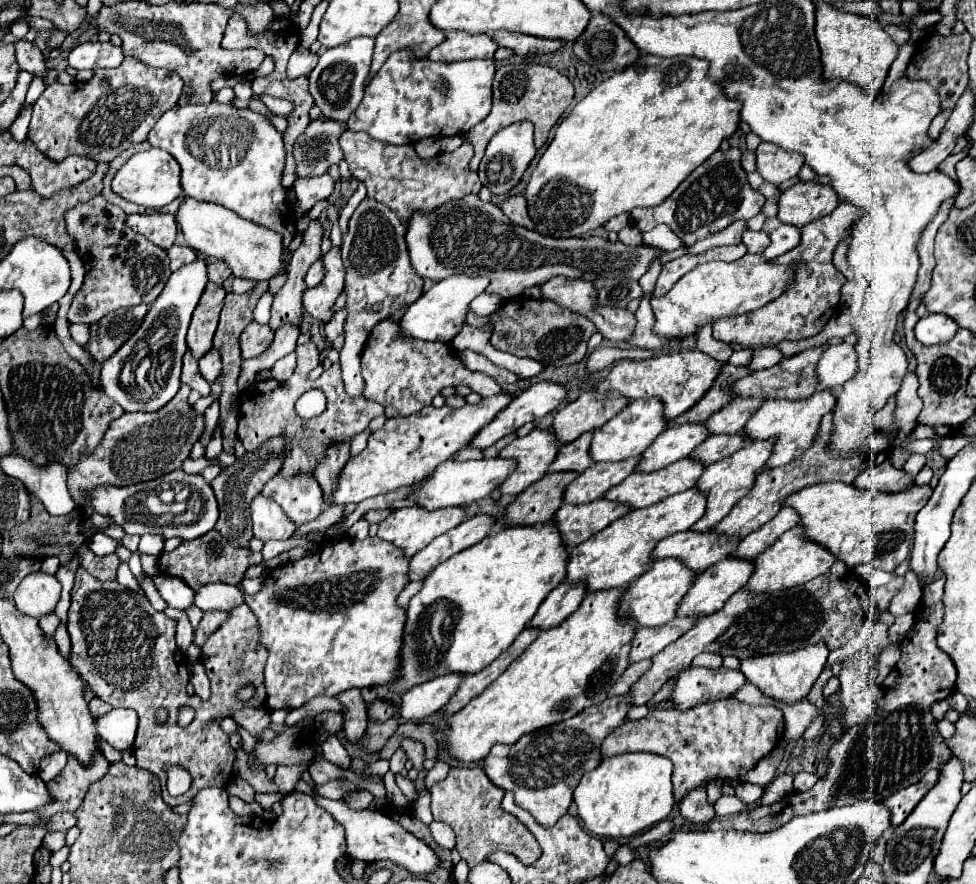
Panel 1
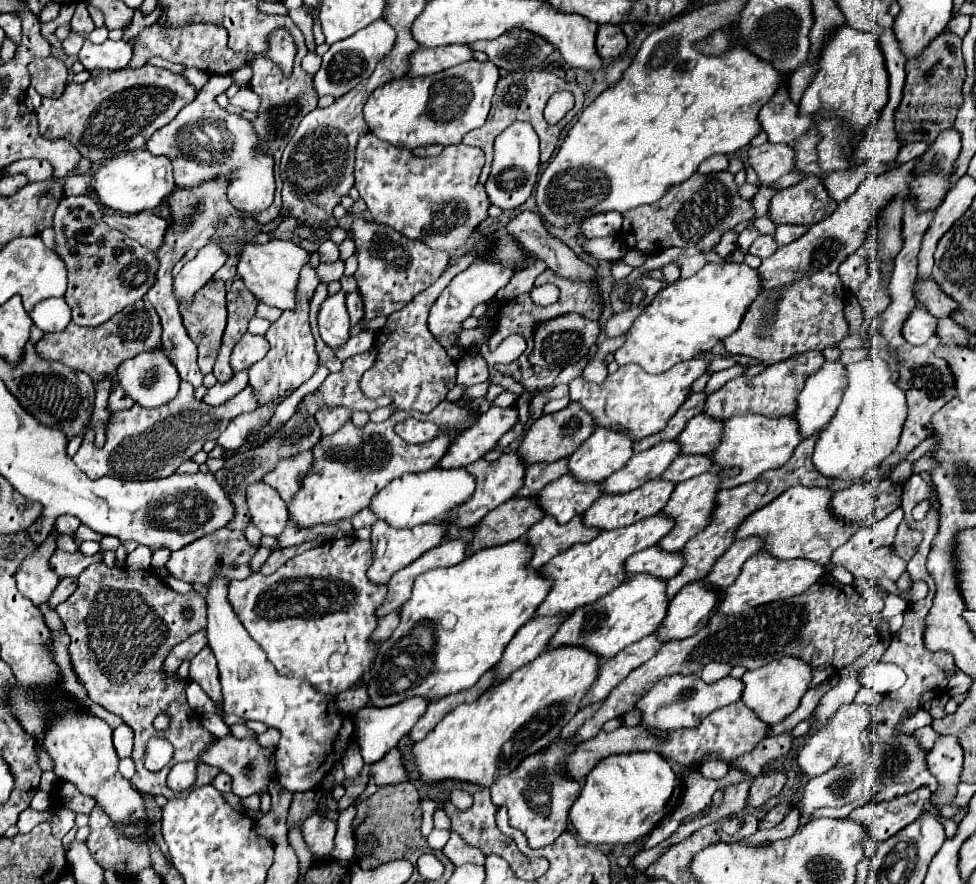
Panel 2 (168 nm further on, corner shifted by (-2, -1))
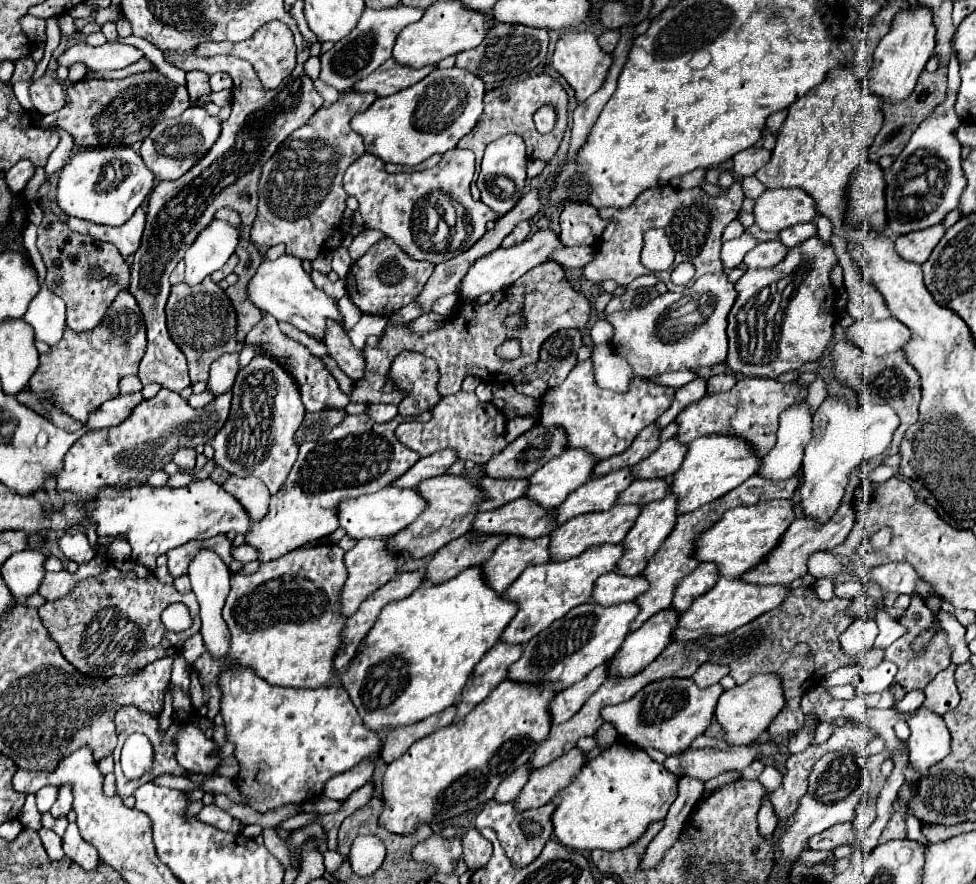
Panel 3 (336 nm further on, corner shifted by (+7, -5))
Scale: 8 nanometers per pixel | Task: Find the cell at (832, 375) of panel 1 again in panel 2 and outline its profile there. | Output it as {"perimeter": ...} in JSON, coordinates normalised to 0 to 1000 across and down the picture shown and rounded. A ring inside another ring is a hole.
{"perimeter":[[[845,408],[825,433],[819,447],[817,476],[825,494],[843,485],[856,469],[868,438],[868,417],[862,408]]]}

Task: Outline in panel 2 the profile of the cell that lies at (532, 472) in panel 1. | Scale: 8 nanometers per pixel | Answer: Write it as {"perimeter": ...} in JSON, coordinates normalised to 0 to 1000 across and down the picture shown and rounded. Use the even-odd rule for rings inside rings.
{"perimeter":[[[522,510],[522,512],[515,512],[511,519],[507,521],[497,521],[497,519],[491,519],[483,526],[478,526],[478,533],[483,533],[487,537],[487,544],[489,544],[489,551],[487,551],[487,558],[485,562],[474,569],[472,574],[468,574],[468,585],[466,585],[466,592],[470,596],[481,596],[481,594],[487,594],[491,592],[501,578],[505,578],[509,571],[526,564],[532,553],[536,551],[536,542],[538,542],[538,533],[540,533],[540,524],[538,519],[534,519],[534,512],[532,510]]]}

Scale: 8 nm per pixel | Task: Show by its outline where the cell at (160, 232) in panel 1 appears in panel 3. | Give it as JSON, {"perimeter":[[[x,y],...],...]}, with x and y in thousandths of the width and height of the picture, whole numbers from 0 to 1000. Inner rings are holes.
{"perimeter":[[[141,236],[125,257],[105,257],[105,255],[96,255],[96,252],[84,252],[84,248],[76,248],[76,245],[70,245],[66,252],[72,261],[92,266],[100,273],[115,275],[125,286],[125,291],[131,291],[131,288],[139,286],[143,279],[150,241],[145,236]]]}

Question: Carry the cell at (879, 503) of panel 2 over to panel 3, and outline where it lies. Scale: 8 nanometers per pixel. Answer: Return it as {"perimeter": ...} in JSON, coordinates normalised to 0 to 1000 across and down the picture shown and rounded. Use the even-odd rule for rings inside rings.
{"perimeter":[[[863,569],[859,574],[855,587],[850,587],[850,592],[846,592],[844,596],[834,596],[834,592],[830,592],[826,585],[818,585],[803,601],[801,610],[785,628],[785,632],[781,637],[777,637],[773,644],[758,650],[758,655],[764,657],[764,660],[775,660],[775,662],[805,662],[805,660],[811,660],[814,655],[826,650],[826,635],[832,626],[846,623],[846,621],[852,621],[859,614],[863,614],[867,610],[867,605],[873,601],[875,592],[877,592],[877,578],[875,578],[873,569]]]}

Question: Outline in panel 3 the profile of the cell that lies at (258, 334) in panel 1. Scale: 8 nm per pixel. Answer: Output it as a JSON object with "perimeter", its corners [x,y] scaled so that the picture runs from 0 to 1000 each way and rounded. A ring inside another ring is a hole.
{"perimeter":[[[232,399],[225,406],[221,406],[215,415],[215,429],[211,431],[211,440],[223,449],[238,440],[242,422],[244,422],[244,399]]]}

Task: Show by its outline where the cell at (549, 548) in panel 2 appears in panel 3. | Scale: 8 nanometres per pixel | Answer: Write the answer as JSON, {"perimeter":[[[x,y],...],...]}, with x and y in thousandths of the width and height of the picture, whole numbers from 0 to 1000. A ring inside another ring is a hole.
{"perimeter":[[[561,605],[551,610],[523,610],[508,619],[502,632],[492,637],[494,653],[502,666],[514,673],[543,639],[561,635]]]}

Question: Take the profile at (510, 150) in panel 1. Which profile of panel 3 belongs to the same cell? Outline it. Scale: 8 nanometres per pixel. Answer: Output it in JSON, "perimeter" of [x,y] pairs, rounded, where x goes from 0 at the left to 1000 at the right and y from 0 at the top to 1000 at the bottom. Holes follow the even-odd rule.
{"perimeter":[[[516,153],[506,162],[502,162],[496,171],[494,191],[488,205],[494,218],[494,230],[498,230],[510,245],[514,245],[535,223],[537,205],[539,205],[539,166],[535,157],[531,157],[531,153]]]}

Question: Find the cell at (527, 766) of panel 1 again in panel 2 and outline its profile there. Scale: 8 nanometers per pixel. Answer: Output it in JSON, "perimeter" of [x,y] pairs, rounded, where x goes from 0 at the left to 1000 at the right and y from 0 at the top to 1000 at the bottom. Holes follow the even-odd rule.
{"perimeter":[[[589,834],[569,838],[560,847],[538,856],[522,877],[513,877],[503,888],[503,904],[507,911],[517,911],[522,915],[522,931],[534,938],[544,958],[556,958],[567,954],[579,938],[583,926],[583,915],[595,897],[595,883],[585,881],[577,870],[575,861],[591,847]]]}

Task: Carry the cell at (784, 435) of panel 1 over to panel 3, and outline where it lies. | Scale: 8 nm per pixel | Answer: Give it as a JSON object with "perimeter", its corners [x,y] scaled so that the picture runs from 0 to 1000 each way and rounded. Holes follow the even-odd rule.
{"perimeter":[[[730,492],[727,497],[711,497],[711,501],[707,501],[705,506],[705,512],[697,531],[686,540],[684,546],[684,558],[693,560],[695,564],[693,583],[707,580],[744,560],[752,551],[760,549],[766,540],[770,540],[775,531],[777,531],[777,519],[768,515],[768,506],[764,506],[760,497],[736,497],[736,492]]]}

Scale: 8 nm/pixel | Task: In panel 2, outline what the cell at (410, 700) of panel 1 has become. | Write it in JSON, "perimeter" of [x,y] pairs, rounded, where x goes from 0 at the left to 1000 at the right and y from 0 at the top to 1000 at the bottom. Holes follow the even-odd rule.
{"perimeter":[[[425,788],[425,791],[417,791],[415,795],[407,795],[401,800],[382,800],[382,798],[370,800],[362,809],[362,820],[364,820],[364,834],[370,843],[370,854],[372,854],[374,863],[388,861],[401,845],[405,845],[409,840],[409,836],[413,831],[417,831],[423,825],[423,820],[431,813],[431,809],[438,804],[440,795],[442,795],[440,791]]]}

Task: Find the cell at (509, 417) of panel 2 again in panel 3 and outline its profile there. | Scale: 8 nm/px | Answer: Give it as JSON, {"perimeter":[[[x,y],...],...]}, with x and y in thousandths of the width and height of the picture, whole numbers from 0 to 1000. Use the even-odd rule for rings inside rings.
{"perimeter":[[[449,510],[445,515],[432,517],[424,528],[420,528],[410,542],[406,542],[402,549],[410,553],[424,553],[428,546],[441,540],[455,537],[457,531],[465,524],[465,510]]]}

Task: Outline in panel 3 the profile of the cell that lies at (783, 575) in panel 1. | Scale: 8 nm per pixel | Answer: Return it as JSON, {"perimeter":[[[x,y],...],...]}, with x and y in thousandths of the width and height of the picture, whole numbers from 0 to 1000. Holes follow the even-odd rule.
{"perimeter":[[[756,653],[754,655],[738,655],[725,671],[717,673],[711,678],[705,691],[697,693],[693,712],[689,714],[689,725],[699,725],[699,727],[709,727],[719,721],[734,721],[734,718],[746,718],[754,714],[756,709],[773,702],[775,698],[787,693],[789,689],[797,687],[801,678],[809,666],[803,662],[787,662],[787,664],[777,664],[768,660],[760,660]]]}

